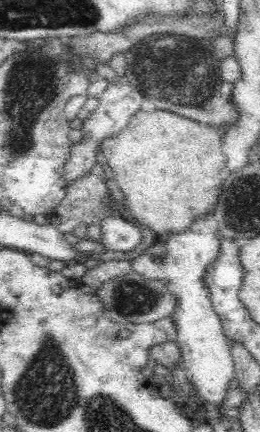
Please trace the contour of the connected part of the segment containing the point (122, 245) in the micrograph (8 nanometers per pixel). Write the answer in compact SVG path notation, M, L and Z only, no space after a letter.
M119 214L101 223L102 239L99 242L105 249L110 251L132 251L142 243L143 235L141 227L137 223L130 223Z

